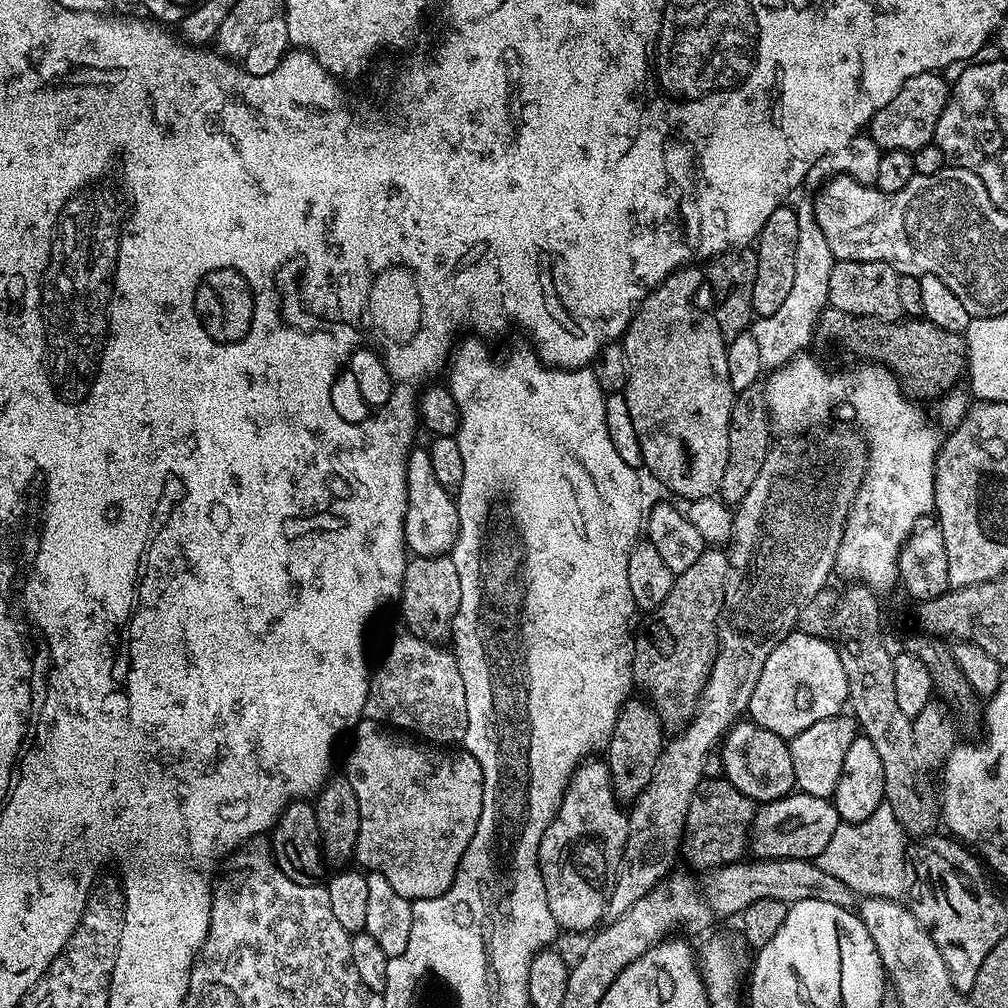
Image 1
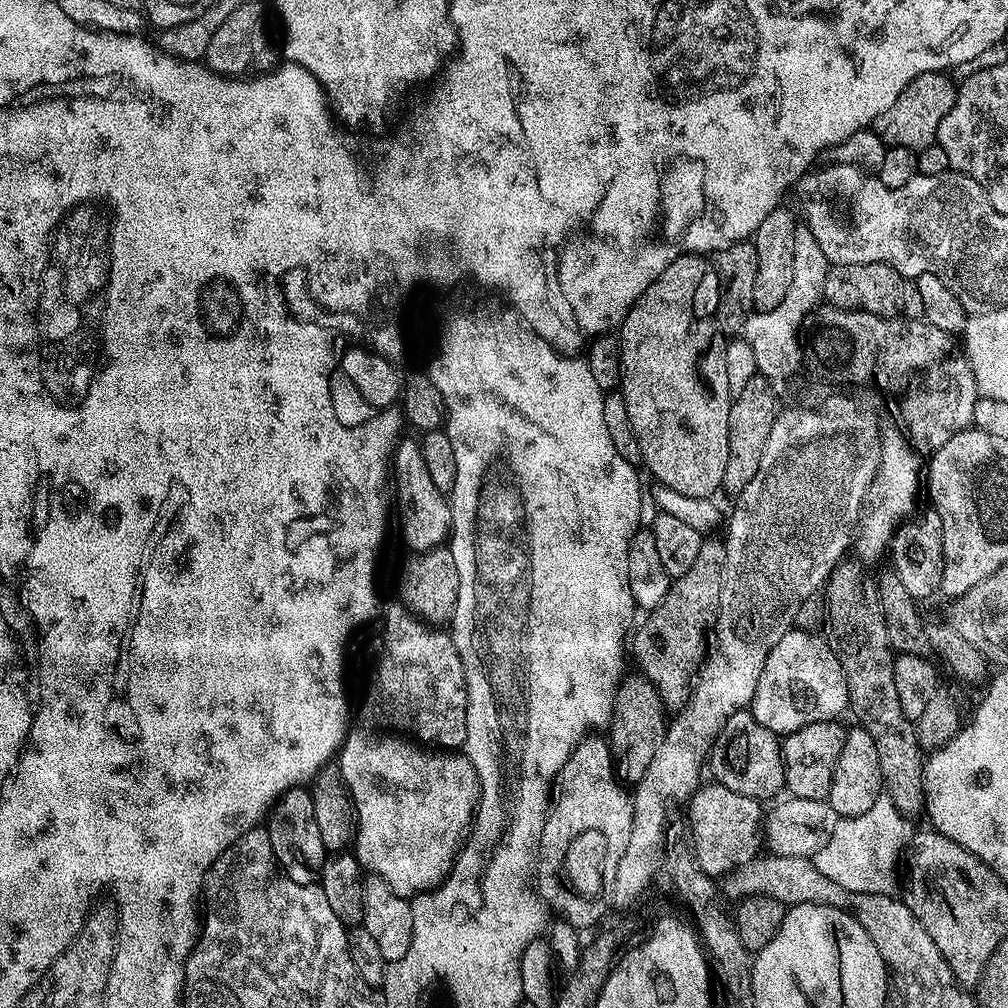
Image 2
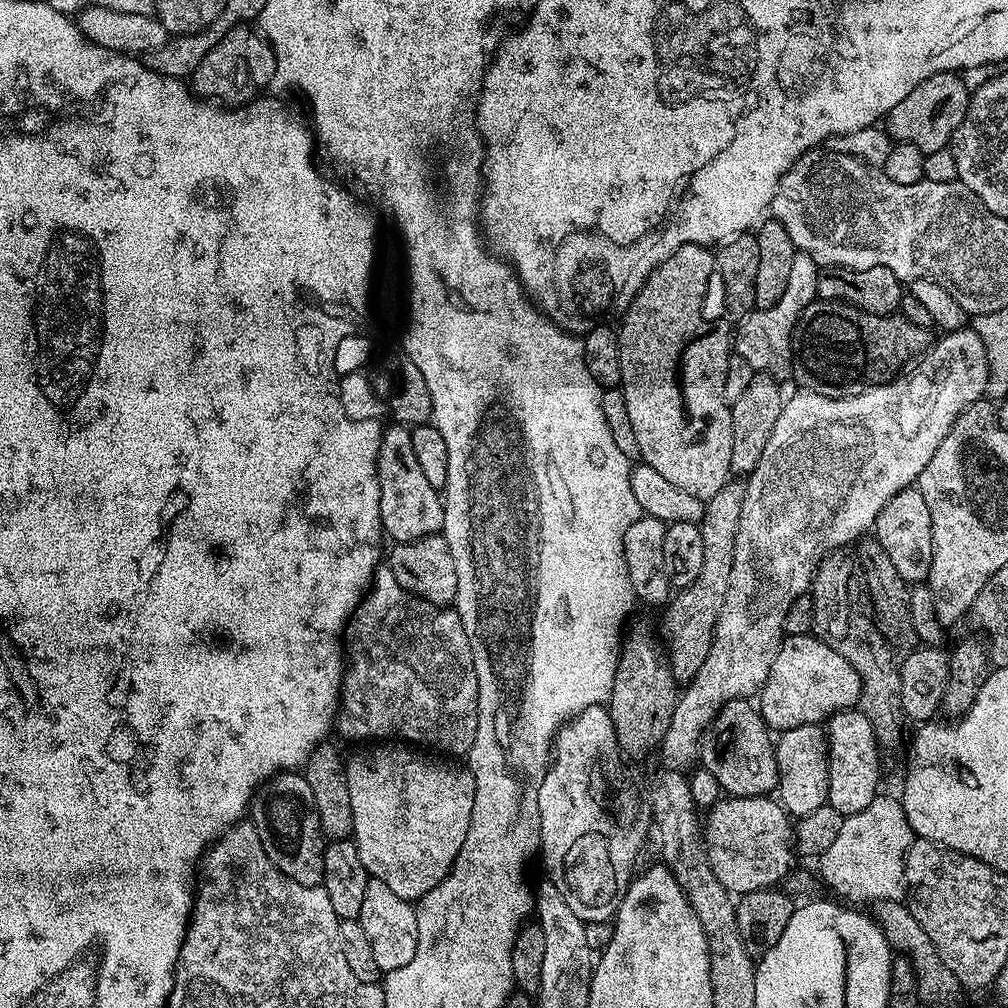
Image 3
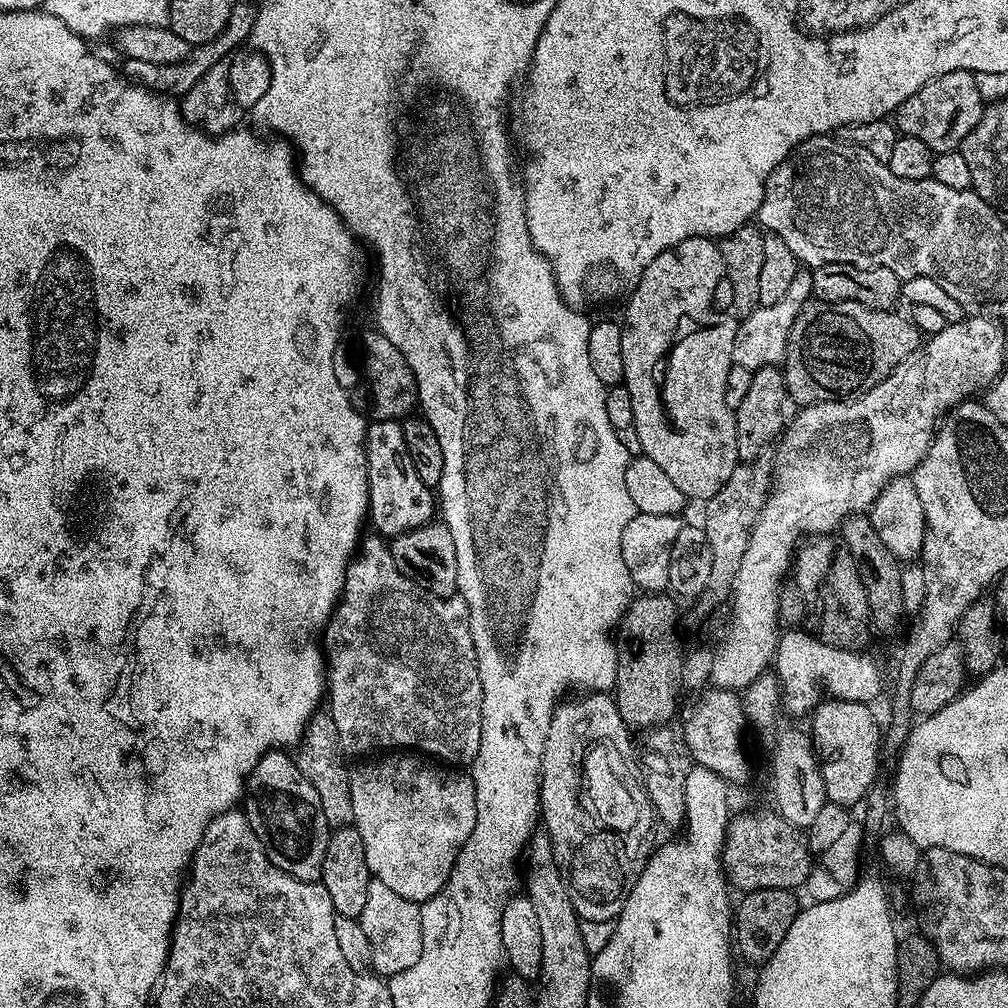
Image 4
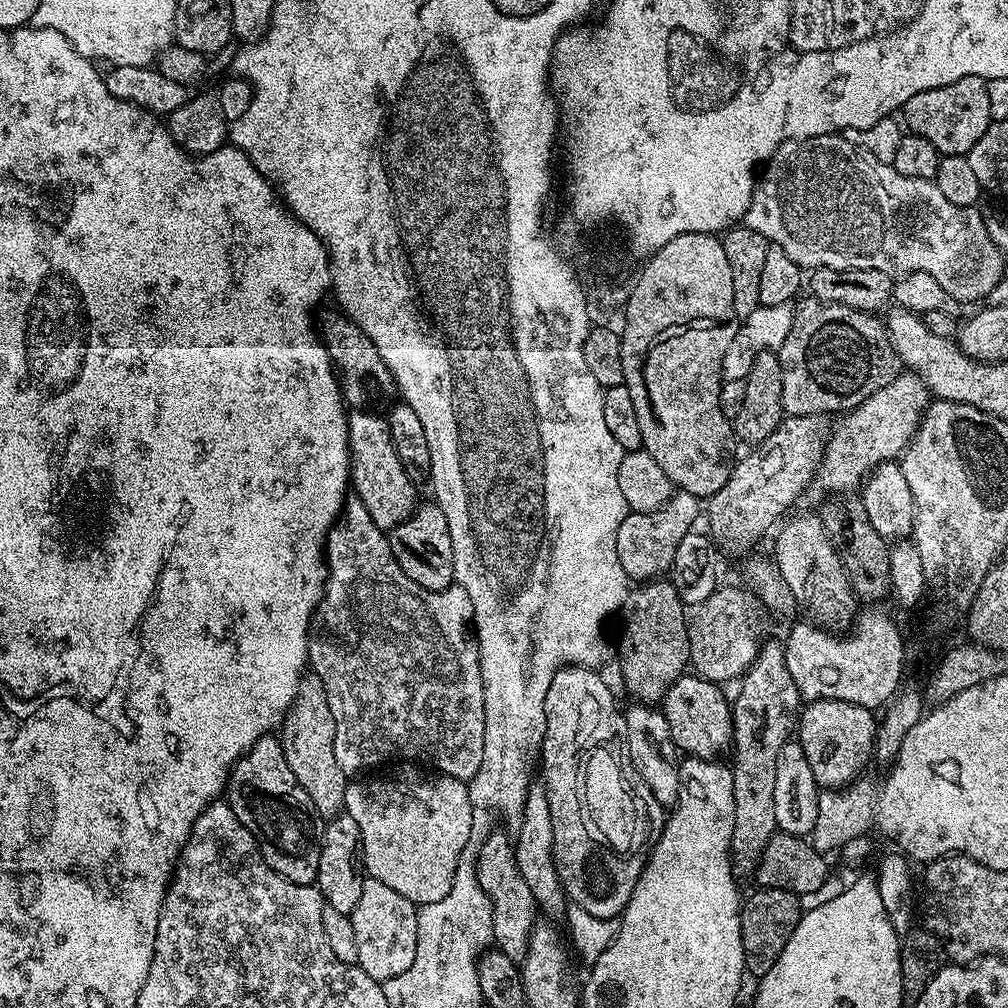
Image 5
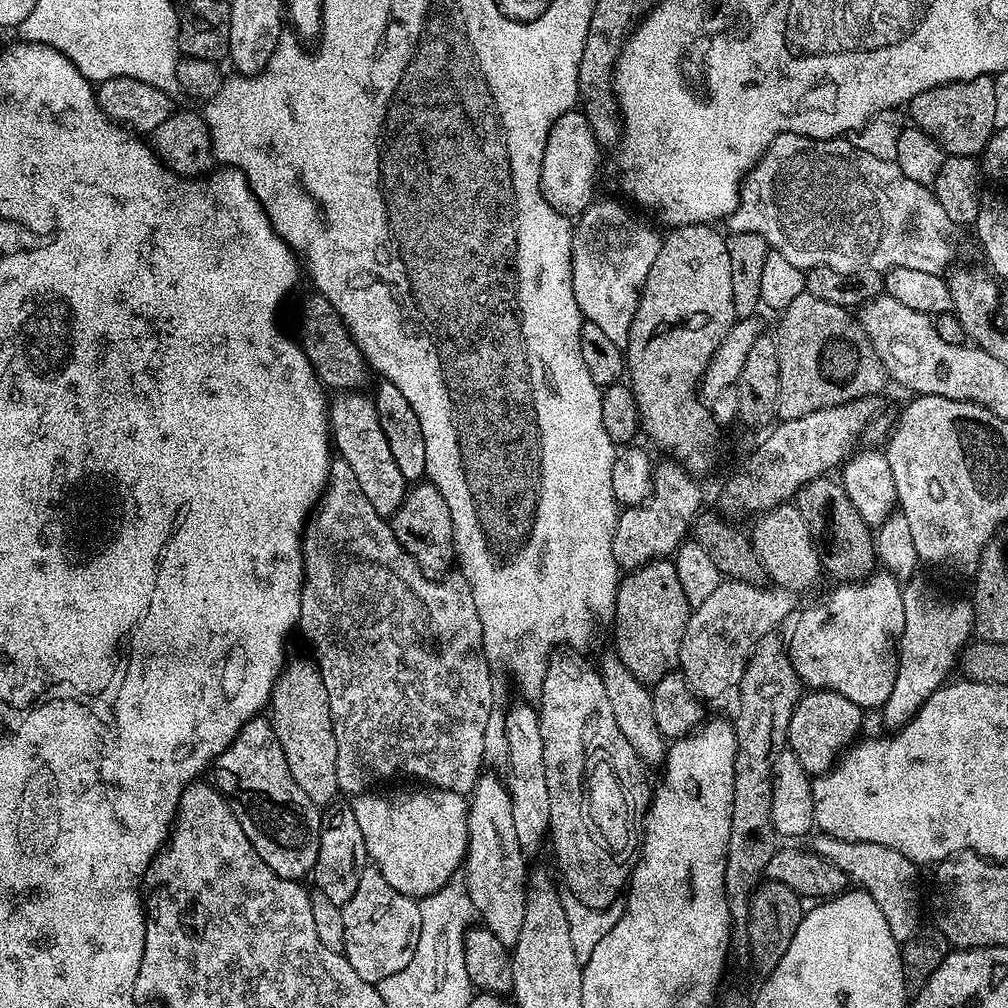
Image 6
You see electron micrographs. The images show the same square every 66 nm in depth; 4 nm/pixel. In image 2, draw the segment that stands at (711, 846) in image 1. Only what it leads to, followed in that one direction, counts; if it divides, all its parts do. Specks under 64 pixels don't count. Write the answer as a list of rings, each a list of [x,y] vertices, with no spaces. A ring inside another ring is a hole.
[[[708,782],[692,793],[690,803],[692,803],[688,808],[688,818],[692,822],[692,824],[690,823],[690,835],[696,845],[696,857],[702,870],[706,870],[708,876],[713,878],[727,877],[736,868],[745,866],[761,855],[760,823],[763,825],[766,820],[766,812],[760,809],[763,808],[761,801],[746,798],[746,794],[734,794],[734,790],[730,790],[725,784]]]

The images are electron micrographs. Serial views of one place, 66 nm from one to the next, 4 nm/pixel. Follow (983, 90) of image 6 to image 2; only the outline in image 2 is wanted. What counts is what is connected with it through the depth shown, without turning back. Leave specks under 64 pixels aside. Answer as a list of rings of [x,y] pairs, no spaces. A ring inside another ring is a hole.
[[[927,72],[914,78],[914,82],[910,82],[906,90],[902,90],[902,94],[898,94],[894,106],[890,106],[886,114],[879,116],[874,125],[874,131],[879,134],[885,145],[919,150],[936,143],[942,118],[950,114],[956,102],[957,85],[952,84],[948,76],[951,75],[944,72]]]

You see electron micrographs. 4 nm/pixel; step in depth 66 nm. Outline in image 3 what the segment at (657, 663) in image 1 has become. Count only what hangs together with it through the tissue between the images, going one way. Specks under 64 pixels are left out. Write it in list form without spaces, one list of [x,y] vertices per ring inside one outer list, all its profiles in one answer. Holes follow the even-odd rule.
[[[729,482],[722,490],[718,490],[718,494],[714,494],[712,500],[705,503],[704,517],[699,523],[702,547],[706,550],[702,574],[689,588],[679,589],[663,609],[664,625],[659,625],[658,632],[677,685],[686,686],[690,683],[698,670],[702,670],[706,654],[710,654],[712,635],[716,632],[718,614],[722,610],[724,591],[730,586],[730,570],[734,566],[734,542],[738,518],[742,514],[744,489],[743,483]]]

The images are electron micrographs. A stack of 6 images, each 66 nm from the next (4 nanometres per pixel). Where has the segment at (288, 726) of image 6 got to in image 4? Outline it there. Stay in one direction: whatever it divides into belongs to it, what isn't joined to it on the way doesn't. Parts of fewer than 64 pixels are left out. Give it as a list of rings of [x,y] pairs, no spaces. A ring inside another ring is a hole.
[[[320,710],[313,715],[306,727],[304,735],[300,738],[300,743],[294,752],[294,759],[298,770],[302,770],[302,778],[314,786],[318,794],[318,802],[322,806],[322,814],[326,814],[326,822],[333,829],[349,827],[354,821],[354,802],[350,798],[350,775],[349,765],[344,765],[346,761],[345,753],[340,751],[340,739],[338,738],[338,726],[334,726],[334,718],[327,711]]]

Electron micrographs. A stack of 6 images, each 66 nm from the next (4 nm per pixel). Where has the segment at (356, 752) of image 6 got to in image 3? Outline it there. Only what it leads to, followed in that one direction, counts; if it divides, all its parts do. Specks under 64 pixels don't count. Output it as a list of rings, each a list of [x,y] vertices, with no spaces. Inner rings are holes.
[[[387,566],[377,567],[371,585],[364,594],[360,605],[352,613],[347,624],[344,625],[343,643],[346,645],[346,667],[344,679],[340,685],[340,706],[334,721],[335,727],[348,740],[368,740],[373,736],[376,742],[407,742],[412,746],[429,744],[440,754],[447,754],[452,758],[467,757],[469,750],[474,746],[476,737],[476,703],[478,702],[478,678],[474,674],[474,654],[470,654],[470,638],[466,638],[466,630],[462,626],[462,618],[456,613],[455,607],[431,604],[422,598],[408,592],[394,578],[392,569]]]

